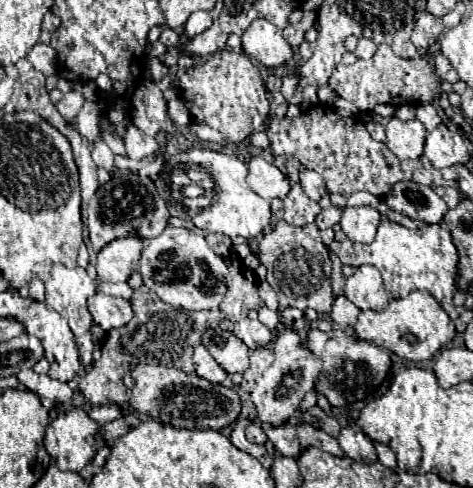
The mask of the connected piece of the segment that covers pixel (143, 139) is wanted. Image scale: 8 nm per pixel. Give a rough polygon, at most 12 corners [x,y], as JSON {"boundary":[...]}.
{"boundary":[[134,124],[126,128],[124,144],[132,160],[158,152],[158,142]]}

